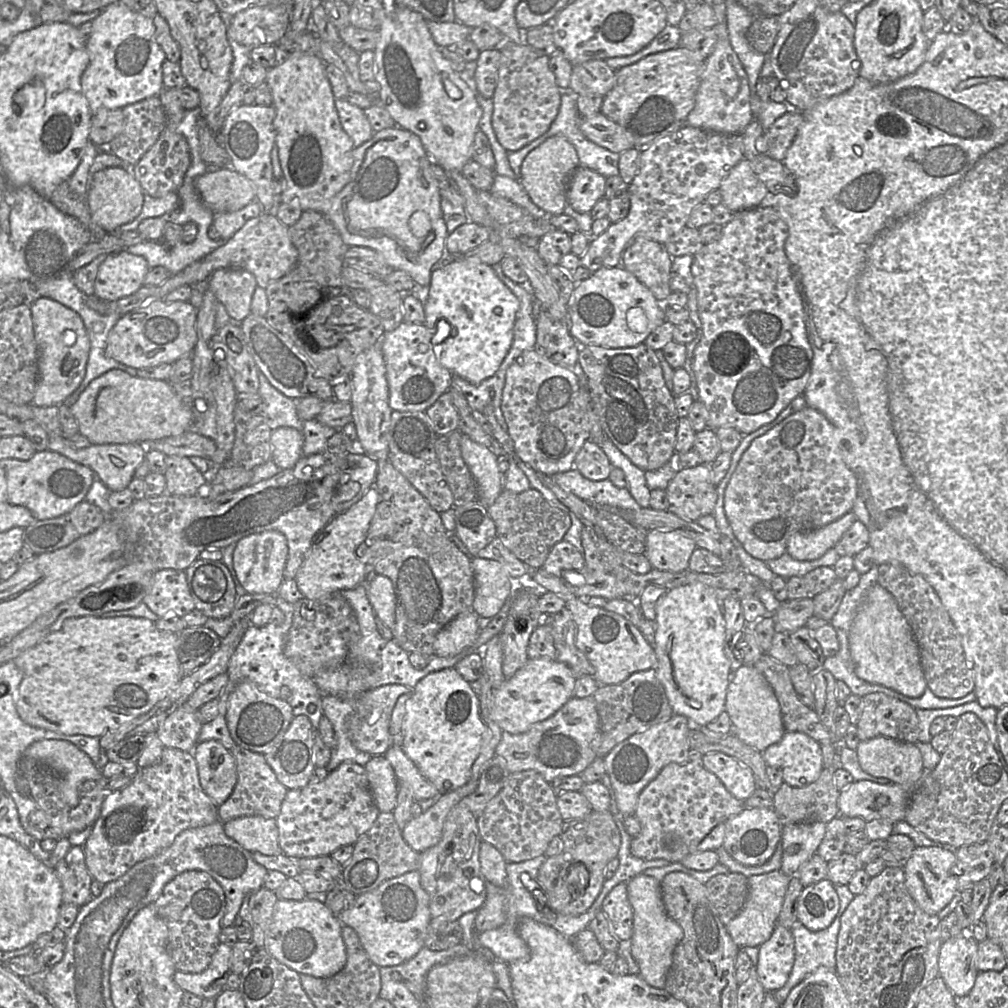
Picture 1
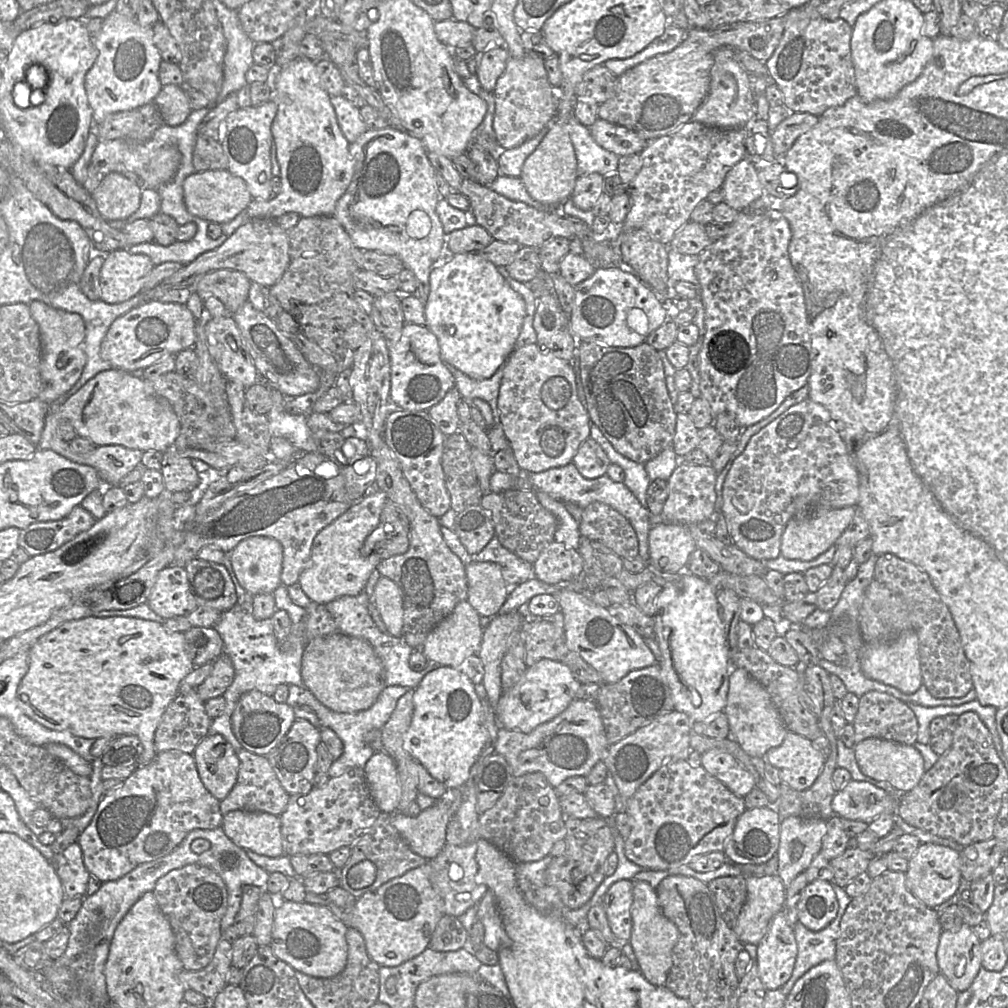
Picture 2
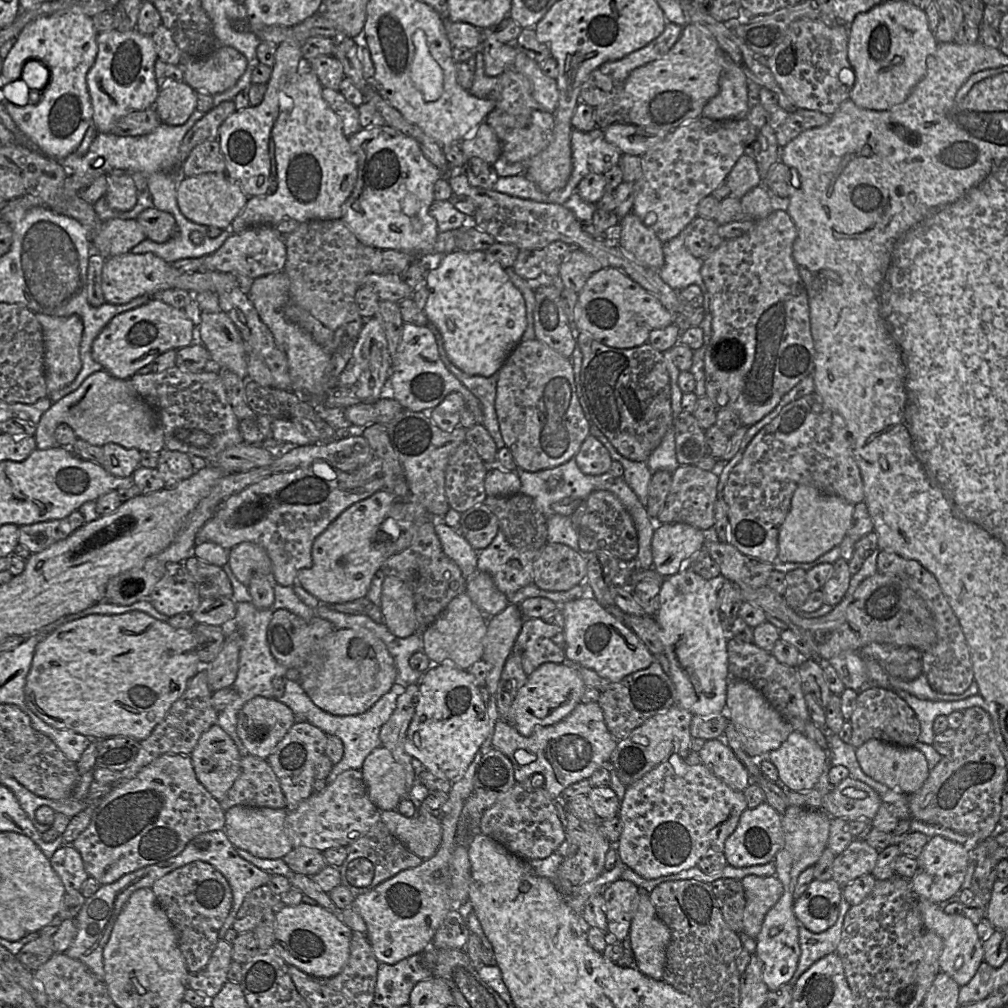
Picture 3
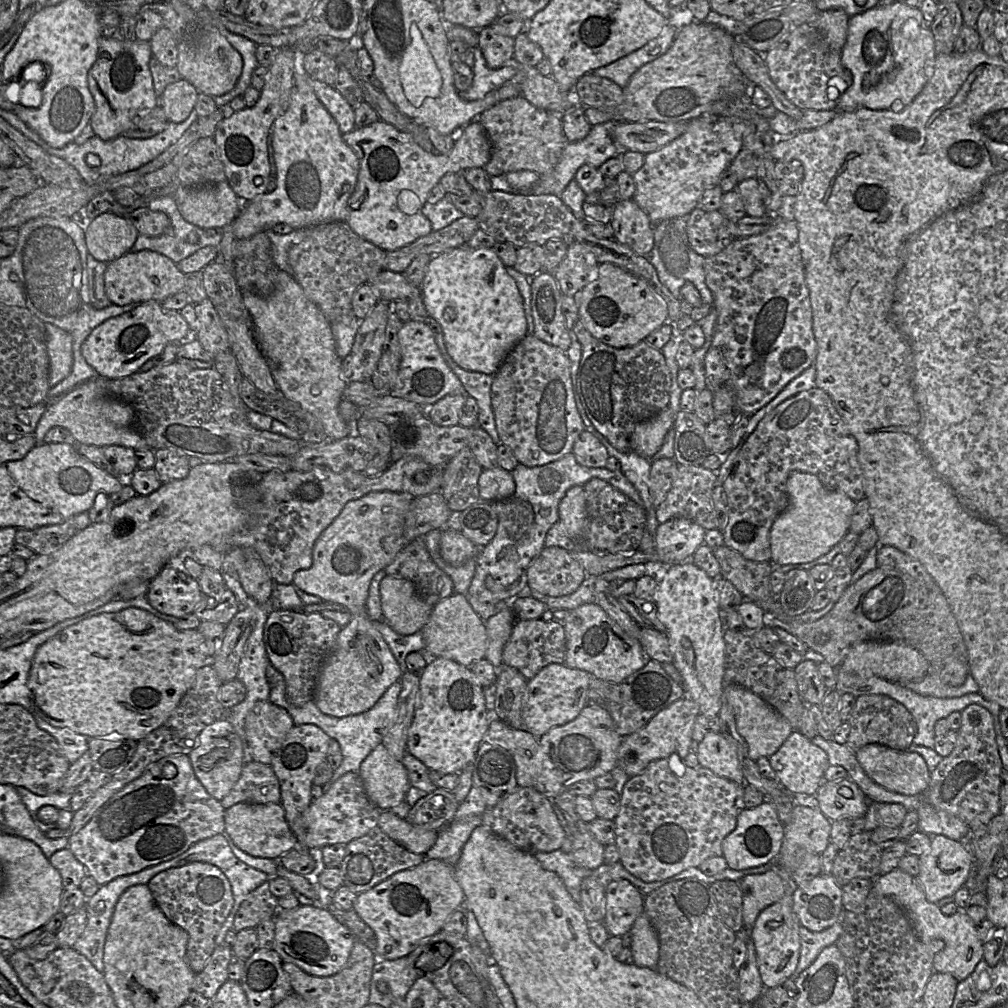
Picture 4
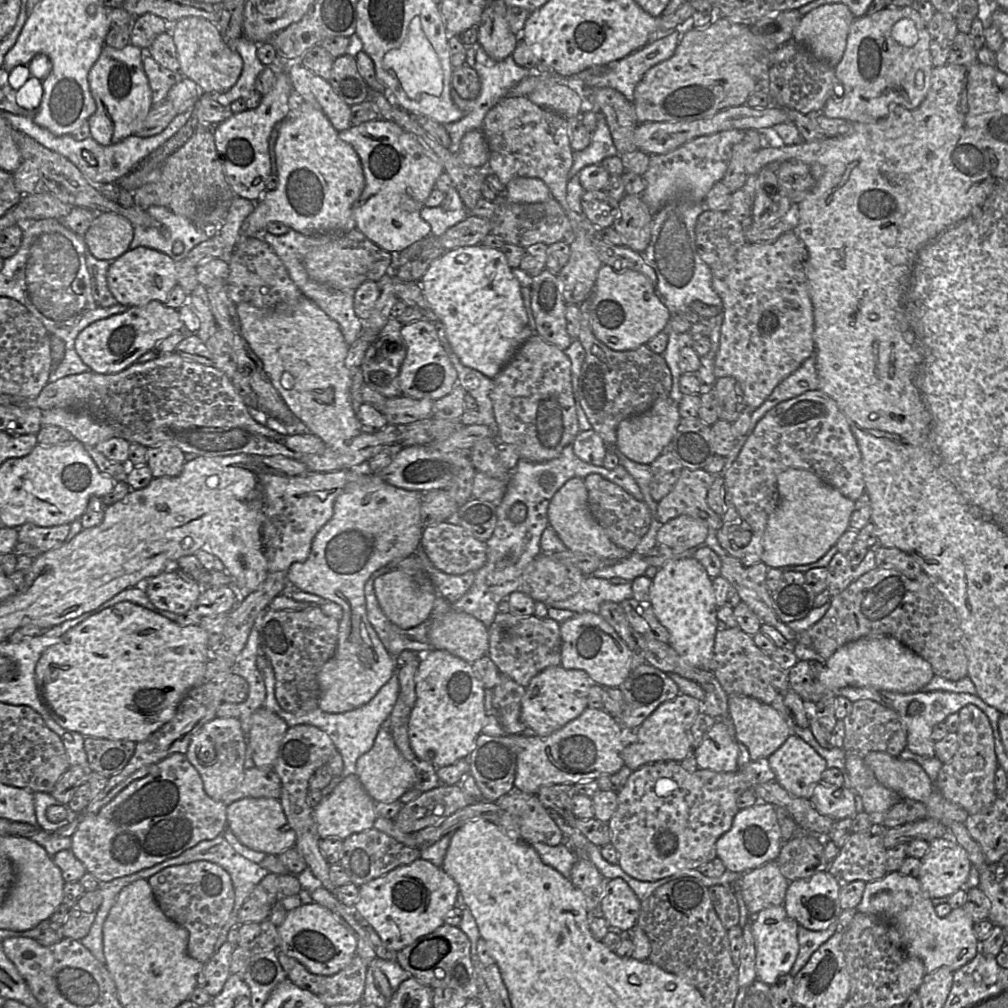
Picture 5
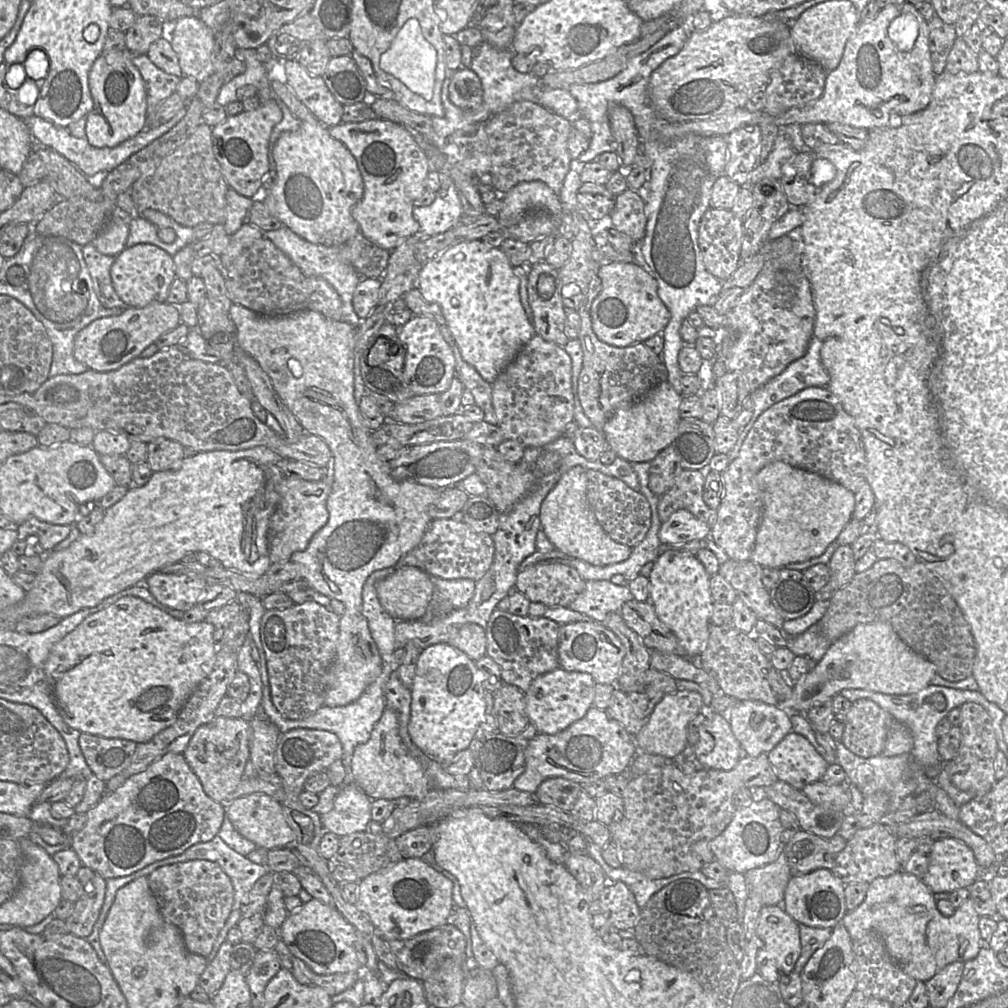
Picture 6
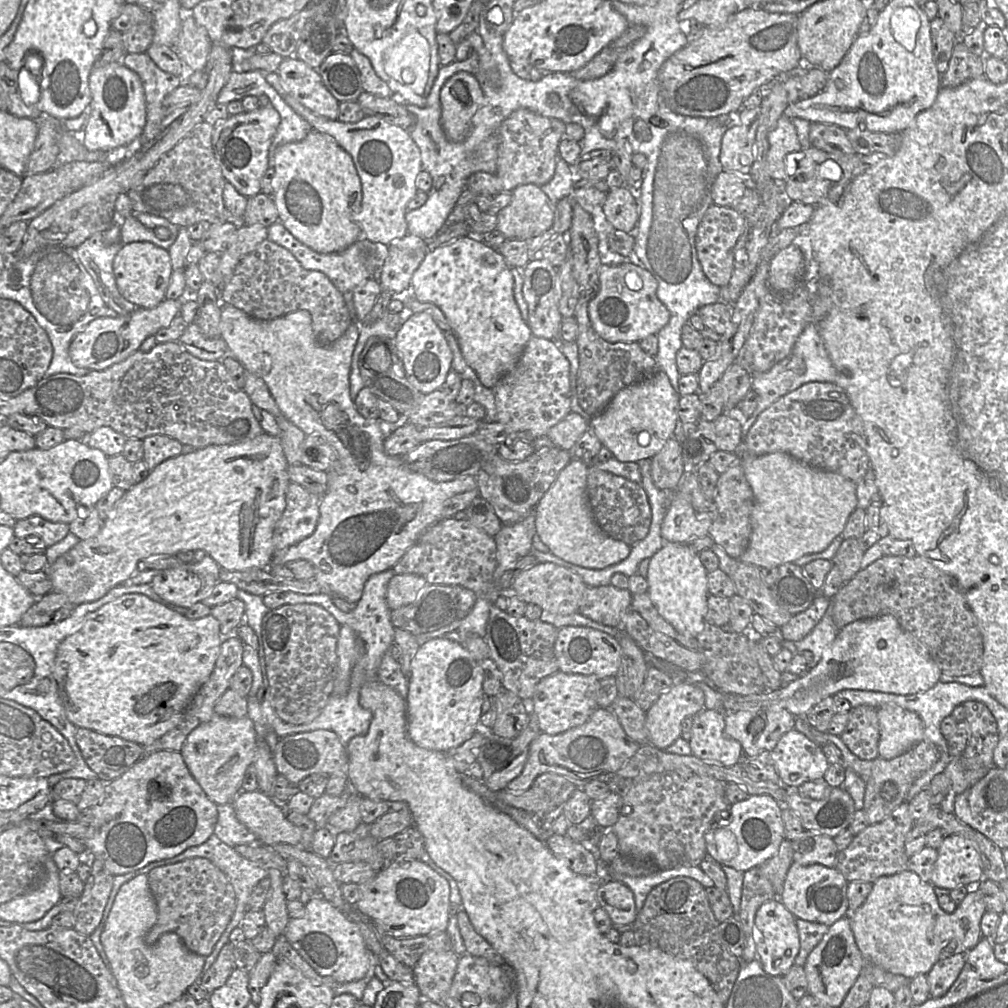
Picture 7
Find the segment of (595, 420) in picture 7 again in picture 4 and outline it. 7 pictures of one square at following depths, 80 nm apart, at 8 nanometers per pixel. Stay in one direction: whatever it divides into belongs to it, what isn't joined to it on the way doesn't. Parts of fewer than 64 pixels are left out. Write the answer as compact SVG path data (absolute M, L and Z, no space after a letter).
M667 407L654 417L639 422L630 436L632 452L652 459L661 449L667 433L674 428L676 415Z

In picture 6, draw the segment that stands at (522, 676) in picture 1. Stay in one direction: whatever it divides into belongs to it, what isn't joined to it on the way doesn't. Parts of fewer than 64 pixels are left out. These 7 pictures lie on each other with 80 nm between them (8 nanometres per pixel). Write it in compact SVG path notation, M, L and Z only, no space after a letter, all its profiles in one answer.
M561 667L540 675L531 684L526 692L526 713L530 722L535 725L538 733L555 735L576 721L582 719L593 706L596 682L589 673L578 671L566 671Z

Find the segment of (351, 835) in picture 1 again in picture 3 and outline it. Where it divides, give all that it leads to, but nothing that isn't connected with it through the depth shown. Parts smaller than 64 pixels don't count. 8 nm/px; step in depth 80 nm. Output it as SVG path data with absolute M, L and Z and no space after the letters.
M349 769L342 772L333 783L321 793L313 793L303 800L294 810L288 811L285 819L285 830L293 848L306 847L324 852L330 848L348 847L355 840L365 835L381 819L381 811L368 796L361 770Z

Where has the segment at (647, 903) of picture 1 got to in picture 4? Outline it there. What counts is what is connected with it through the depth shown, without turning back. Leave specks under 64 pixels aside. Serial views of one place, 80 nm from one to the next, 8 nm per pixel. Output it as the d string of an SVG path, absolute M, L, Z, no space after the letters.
M644 911L635 920L629 936L633 964L655 969L659 959L659 938Z

